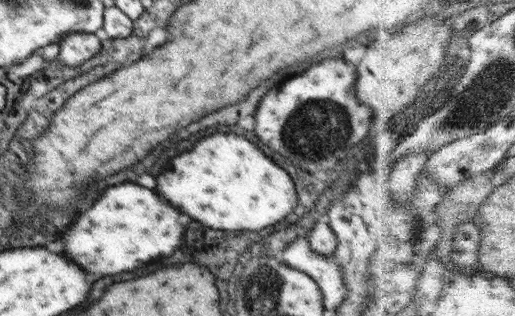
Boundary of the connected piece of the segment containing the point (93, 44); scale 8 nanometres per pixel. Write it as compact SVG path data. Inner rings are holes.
M77 32L65 37L59 42L60 52L58 58L66 66L80 66L87 62L100 50L100 39L95 33Z

